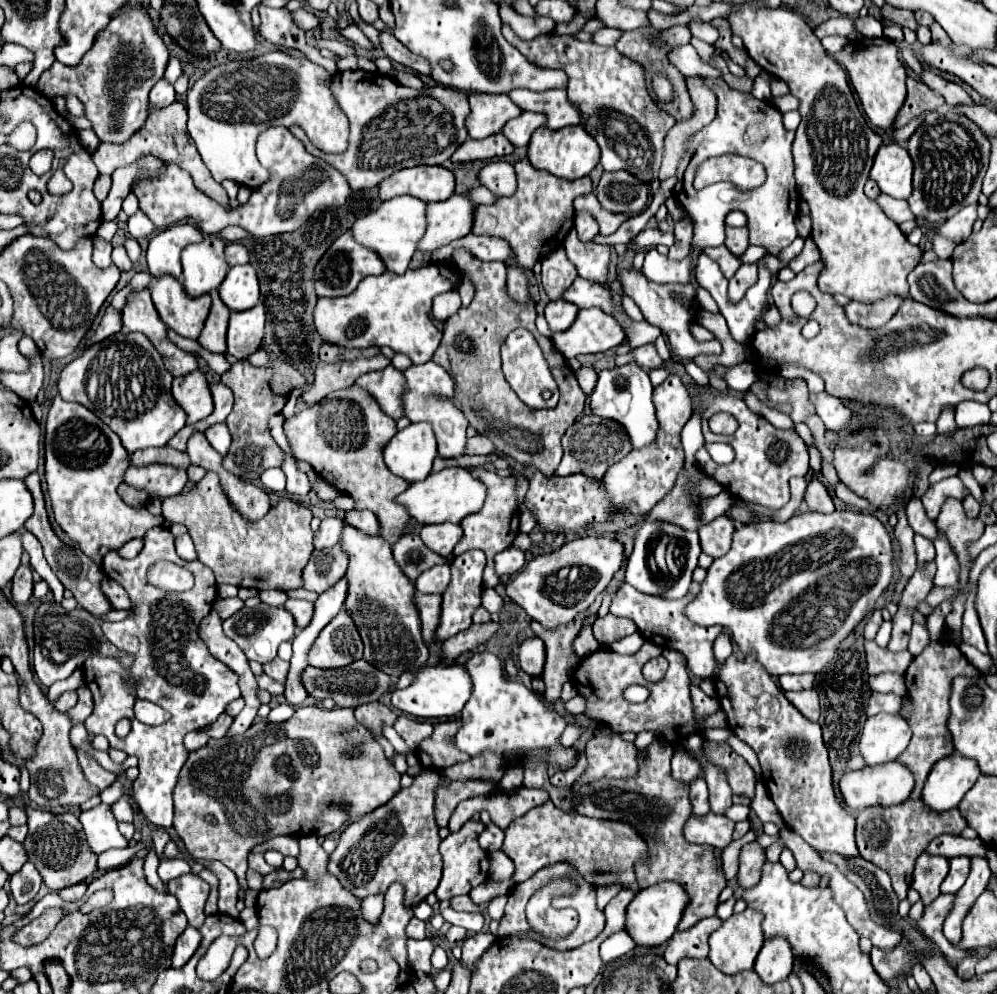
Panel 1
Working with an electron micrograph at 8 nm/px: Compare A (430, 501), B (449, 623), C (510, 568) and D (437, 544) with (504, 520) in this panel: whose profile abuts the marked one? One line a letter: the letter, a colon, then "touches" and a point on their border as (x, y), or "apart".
A: touches (485, 496)
B: touches (485, 557)
C: touches (494, 560)
D: touches (460, 539)

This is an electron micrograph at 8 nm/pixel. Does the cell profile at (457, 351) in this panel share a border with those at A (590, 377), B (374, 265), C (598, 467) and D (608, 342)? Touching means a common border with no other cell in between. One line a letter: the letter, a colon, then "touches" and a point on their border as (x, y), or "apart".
A: touches (579, 384)
B: apart
C: touches (562, 445)
D: touches (557, 348)

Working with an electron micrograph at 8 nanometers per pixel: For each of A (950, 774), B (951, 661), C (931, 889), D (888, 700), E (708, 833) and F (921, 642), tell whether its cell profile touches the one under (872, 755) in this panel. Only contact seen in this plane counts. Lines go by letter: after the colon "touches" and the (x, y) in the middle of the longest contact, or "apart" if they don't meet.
A: apart
B: touches (910, 737)
C: apart
D: touches (883, 711)
E: apart
F: apart

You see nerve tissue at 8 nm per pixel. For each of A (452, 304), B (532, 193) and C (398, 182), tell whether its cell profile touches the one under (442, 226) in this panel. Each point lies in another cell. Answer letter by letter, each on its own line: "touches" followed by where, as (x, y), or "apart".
A: apart
B: touches (473, 219)
C: touches (441, 200)

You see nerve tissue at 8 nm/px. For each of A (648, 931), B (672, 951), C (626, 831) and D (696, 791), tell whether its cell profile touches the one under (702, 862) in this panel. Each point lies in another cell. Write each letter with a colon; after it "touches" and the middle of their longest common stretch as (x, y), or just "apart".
A: touches (683, 889)
B: touches (696, 923)
C: touches (610, 819)
D: touches (689, 800)

